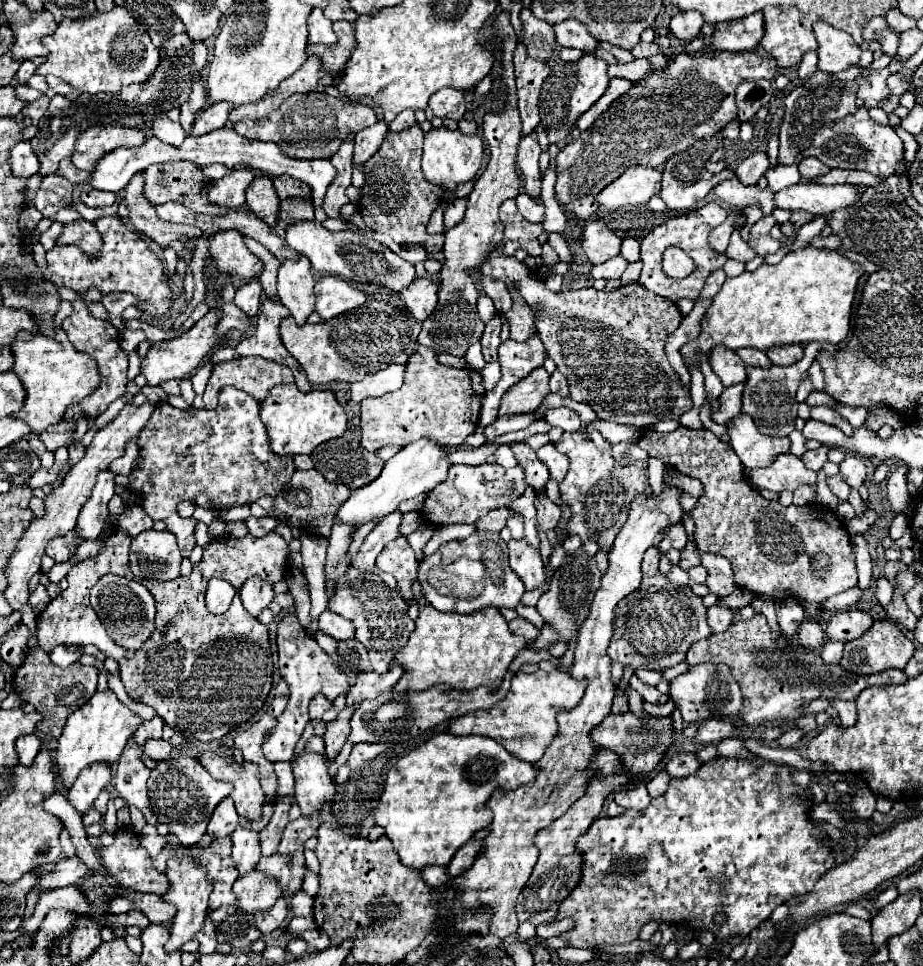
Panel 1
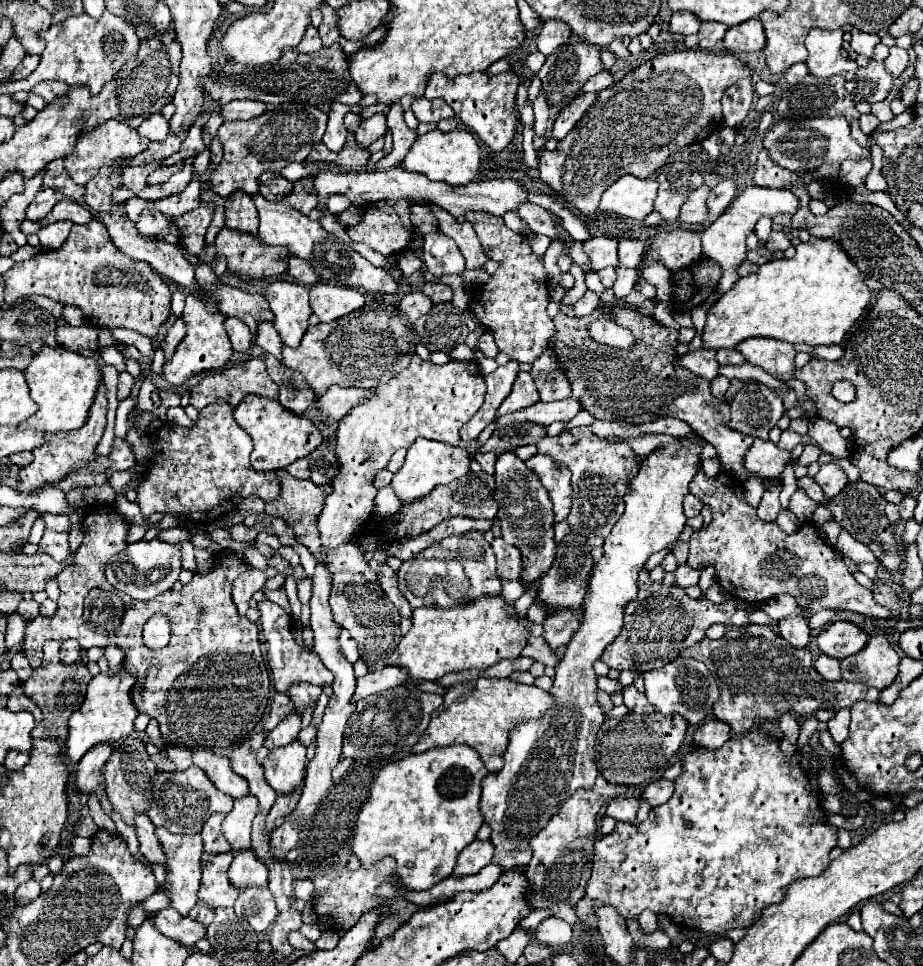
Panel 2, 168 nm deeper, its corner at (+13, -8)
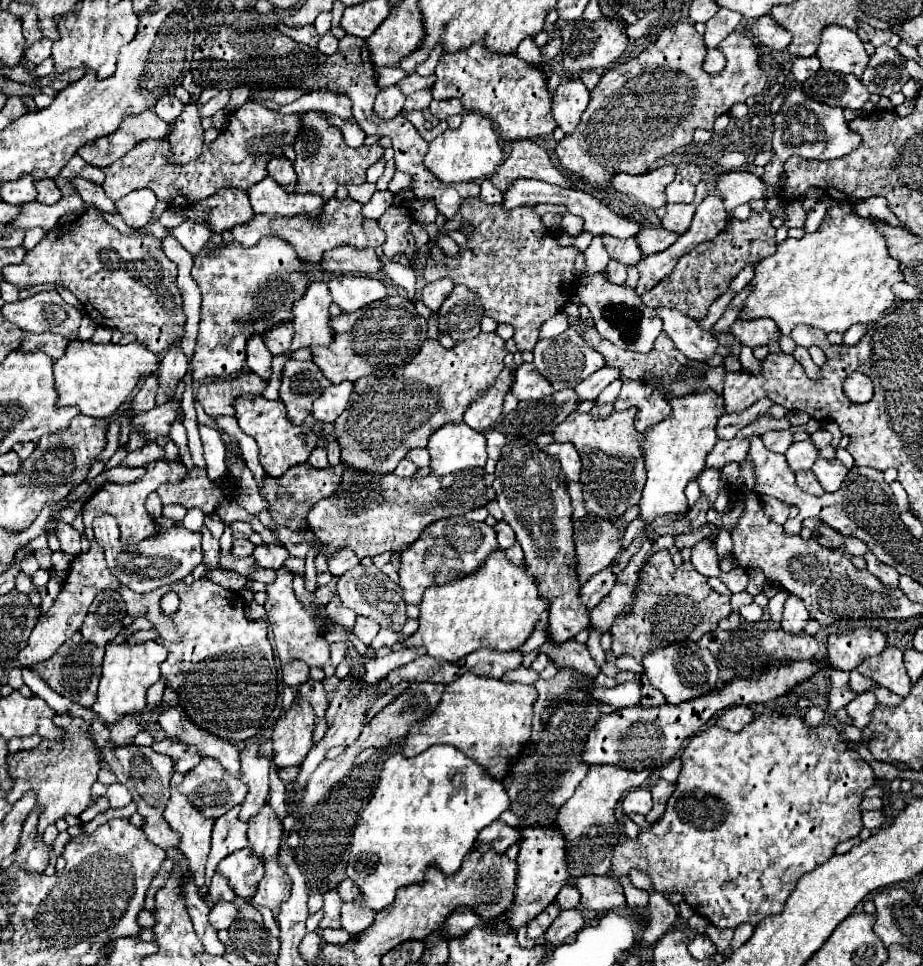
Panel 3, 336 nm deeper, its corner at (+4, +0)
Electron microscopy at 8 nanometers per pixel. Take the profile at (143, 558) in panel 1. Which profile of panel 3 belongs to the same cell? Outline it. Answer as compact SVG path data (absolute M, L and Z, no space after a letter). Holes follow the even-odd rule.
M175 525L155 537L135 543L131 549L105 549L105 559L111 573L135 593L149 593L161 585L185 579L203 559L201 533L193 533L183 525Z

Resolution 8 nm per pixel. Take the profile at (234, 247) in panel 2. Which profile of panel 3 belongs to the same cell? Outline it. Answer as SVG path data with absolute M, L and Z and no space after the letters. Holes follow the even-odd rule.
M331 197L329 201L325 201L325 207L317 217L311 217L311 215L295 215L295 217L255 215L245 225L235 225L231 229L231 233L233 233L235 241L245 247L257 245L257 241L265 235L281 235L297 249L297 255L307 263L319 263L323 259L325 251L331 251L339 245L353 245L353 247L365 249L365 247L379 247L385 243L385 231L377 225L377 221L365 219L361 213L361 205L351 197L345 197L345 199Z

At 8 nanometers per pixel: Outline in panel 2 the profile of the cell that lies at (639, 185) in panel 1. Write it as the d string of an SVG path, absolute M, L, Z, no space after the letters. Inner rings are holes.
M624 175L602 193L600 209L632 219L644 219L654 209L652 203L656 199L656 189L656 179L638 179L634 175Z

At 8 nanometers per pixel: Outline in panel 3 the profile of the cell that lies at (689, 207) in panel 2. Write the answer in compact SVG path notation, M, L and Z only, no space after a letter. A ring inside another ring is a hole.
M701 181L697 185L697 195L695 195L695 201L693 203L667 203L665 205L667 207L667 213L661 219L661 227L663 229L671 229L671 231L683 235L689 229L691 219L693 219L693 213L697 209L697 205L705 199L705 195L707 195L705 193L705 183Z

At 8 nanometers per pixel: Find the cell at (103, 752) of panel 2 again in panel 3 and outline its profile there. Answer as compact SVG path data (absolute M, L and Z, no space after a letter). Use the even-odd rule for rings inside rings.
M139 715L123 717L117 721L117 725L111 727L111 741L115 745L129 745L129 743L133 743L133 739L139 731L141 731L141 717Z

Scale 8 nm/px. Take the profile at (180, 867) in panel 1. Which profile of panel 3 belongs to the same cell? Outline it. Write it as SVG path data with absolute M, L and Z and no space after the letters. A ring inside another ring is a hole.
M173 769L171 775L171 797L165 805L165 821L173 831L181 835L181 853L187 855L191 869L195 871L195 885L201 887L205 881L205 863L211 849L211 829L213 819L205 819L203 813L189 801L187 795L177 791L177 785L185 779L183 773Z

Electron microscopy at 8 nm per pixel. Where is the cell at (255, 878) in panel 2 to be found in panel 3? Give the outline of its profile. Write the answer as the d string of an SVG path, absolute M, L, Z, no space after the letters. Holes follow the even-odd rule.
M263 805L257 815L249 821L249 847L263 859L269 859L279 853L279 843L283 835L283 823L271 805Z

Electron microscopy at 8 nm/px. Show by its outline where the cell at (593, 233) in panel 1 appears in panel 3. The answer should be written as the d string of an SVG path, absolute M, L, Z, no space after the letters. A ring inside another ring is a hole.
M603 235L603 243L605 243L605 249L609 251L611 259L615 259L623 265L637 265L643 259L643 253L641 253L635 239L621 241L621 239L615 239L611 235Z

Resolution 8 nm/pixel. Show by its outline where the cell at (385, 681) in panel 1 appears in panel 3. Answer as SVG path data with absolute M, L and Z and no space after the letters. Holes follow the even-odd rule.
M415 647L415 649L403 649L403 651L397 651L397 653L391 653L389 657L383 657L383 659L367 659L365 663L365 681L371 685L371 683L379 683L381 679L385 679L393 669L413 661L415 657L421 657L425 655L425 649L421 647Z

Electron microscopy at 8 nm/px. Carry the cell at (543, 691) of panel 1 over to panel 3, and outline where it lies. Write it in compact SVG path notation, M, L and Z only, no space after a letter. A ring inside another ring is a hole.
M463 673L457 681L445 687L441 703L435 707L435 711L425 721L409 727L403 755L415 757L437 743L455 745L469 759L477 761L477 765L481 765L489 777L501 781L519 761L523 743L531 739L535 699L537 691L533 685L503 683L501 679Z

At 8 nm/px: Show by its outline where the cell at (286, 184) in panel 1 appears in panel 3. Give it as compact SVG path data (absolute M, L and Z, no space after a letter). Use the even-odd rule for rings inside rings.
M273 157L267 165L267 171L269 171L269 177L275 179L283 189L295 191L297 177L293 171L293 163L287 157Z

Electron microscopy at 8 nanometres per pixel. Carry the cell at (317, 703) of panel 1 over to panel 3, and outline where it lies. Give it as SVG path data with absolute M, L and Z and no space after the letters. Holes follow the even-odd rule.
M291 661L283 665L283 683L289 687L297 687L309 679L309 667L303 661Z

